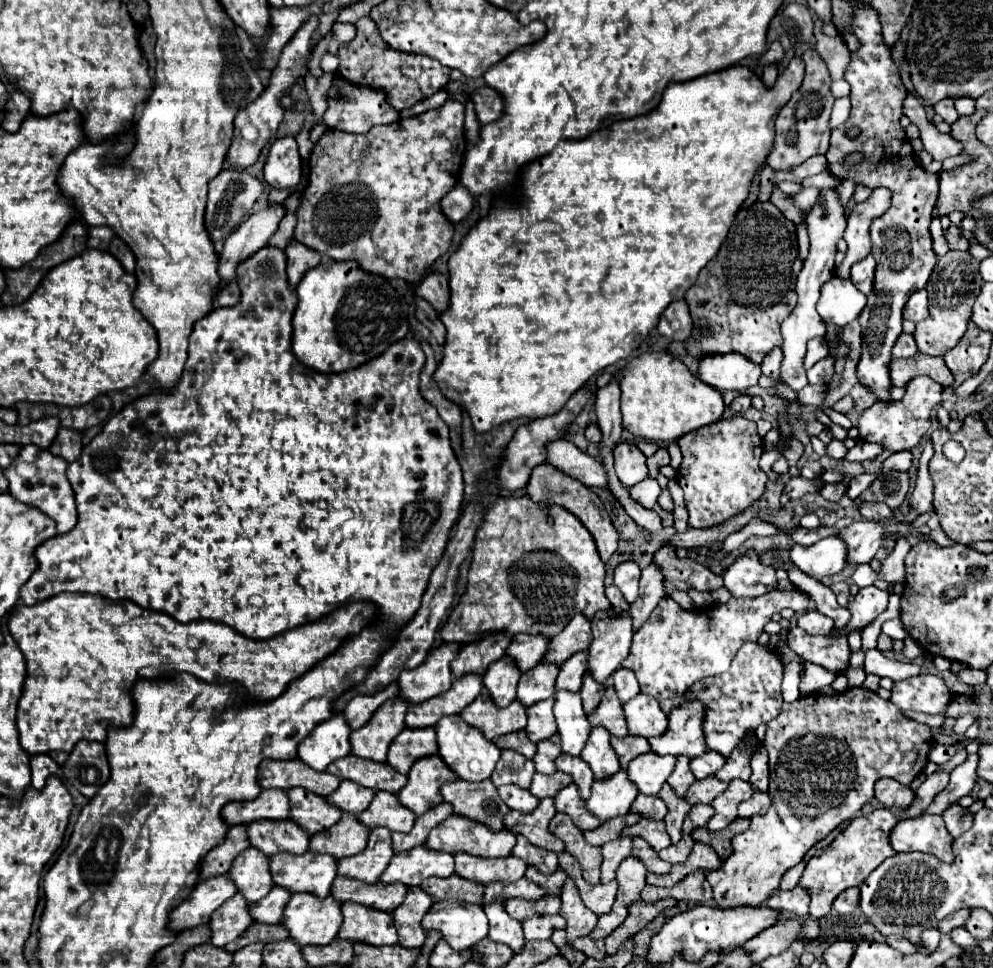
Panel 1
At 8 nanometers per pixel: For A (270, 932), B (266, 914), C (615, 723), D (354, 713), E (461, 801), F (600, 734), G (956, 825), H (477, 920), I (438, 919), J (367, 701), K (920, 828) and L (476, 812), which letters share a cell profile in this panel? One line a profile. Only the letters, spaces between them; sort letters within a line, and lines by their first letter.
A
B
C
D J
E L
F
G
H I
K

